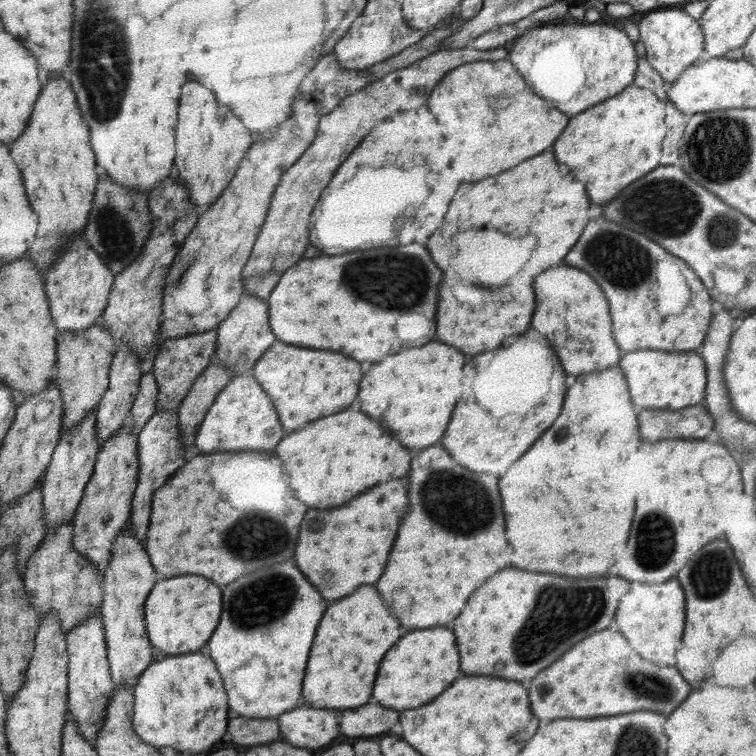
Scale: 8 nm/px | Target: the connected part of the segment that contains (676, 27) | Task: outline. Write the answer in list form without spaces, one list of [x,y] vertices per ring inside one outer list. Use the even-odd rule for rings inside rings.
[[[680,7],[648,13],[638,22],[637,40],[644,46],[643,58],[669,84],[675,82],[675,78],[695,60],[705,57],[703,34],[699,24]]]

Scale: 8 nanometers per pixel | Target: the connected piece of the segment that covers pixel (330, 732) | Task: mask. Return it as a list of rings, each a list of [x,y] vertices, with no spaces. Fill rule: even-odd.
[[[297,708],[279,718],[283,738],[289,744],[305,748],[321,748],[339,736],[339,720],[335,710]]]

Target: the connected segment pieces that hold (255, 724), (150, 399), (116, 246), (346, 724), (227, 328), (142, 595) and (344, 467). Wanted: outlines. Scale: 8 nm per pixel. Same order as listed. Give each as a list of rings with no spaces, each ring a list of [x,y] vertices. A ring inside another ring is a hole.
[[[233,718],[229,732],[233,740],[243,746],[267,744],[279,738],[277,720],[251,720],[251,718]]]
[[[144,373],[140,381],[138,398],[130,416],[133,417],[133,431],[140,433],[149,419],[157,412],[159,402],[159,383],[155,373]]]
[[[102,171],[100,178],[94,207],[91,209],[89,224],[84,233],[91,247],[99,252],[109,269],[117,276],[143,254],[143,247],[146,246],[147,239],[154,230],[154,216],[146,192],[117,183],[105,171]]]
[[[367,704],[363,708],[343,710],[341,714],[343,734],[351,738],[383,734],[391,730],[391,726],[395,726],[397,722],[399,722],[399,712],[385,708],[381,704]]]
[[[246,294],[239,306],[218,326],[218,350],[214,358],[231,367],[235,374],[252,373],[257,361],[277,340],[270,324],[269,303],[257,295]]]
[[[129,522],[115,543],[111,564],[104,574],[104,602],[101,611],[106,624],[108,656],[115,686],[125,683],[127,687],[133,687],[153,660],[153,644],[149,642],[149,634],[145,628],[145,600],[149,598],[157,582],[157,572],[145,546],[146,543],[134,536]]]
[[[353,410],[315,420],[315,424],[307,424],[307,428],[289,434],[281,440],[275,454],[283,460],[283,464],[287,464],[287,470],[291,470],[287,472],[291,476],[291,484],[303,486],[295,488],[295,496],[309,508],[343,506],[381,480],[389,482],[405,476],[413,460],[411,452],[397,438],[393,438],[367,414]]]

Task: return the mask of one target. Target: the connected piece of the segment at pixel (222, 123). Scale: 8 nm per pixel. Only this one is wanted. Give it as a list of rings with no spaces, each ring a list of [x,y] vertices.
[[[189,82],[183,88],[176,133],[178,155],[174,166],[179,181],[189,189],[197,210],[207,210],[230,186],[255,141],[255,135],[251,133],[241,117],[201,82]]]

